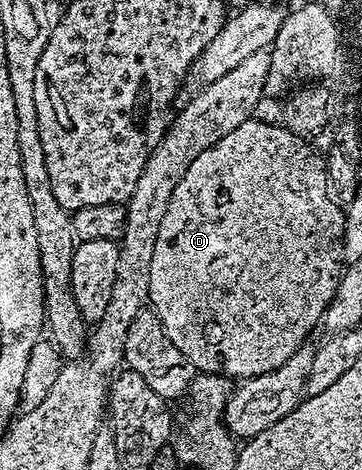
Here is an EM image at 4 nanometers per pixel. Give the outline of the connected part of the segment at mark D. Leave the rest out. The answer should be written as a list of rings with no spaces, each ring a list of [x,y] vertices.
[[[252,117],[244,125],[232,129],[228,137],[216,141],[180,177],[180,185],[172,189],[172,197],[164,209],[160,229],[152,249],[150,266],[149,306],[160,317],[164,333],[184,353],[191,367],[207,375],[225,375],[231,380],[247,381],[255,379],[269,371],[280,370],[281,366],[300,347],[311,338],[310,330],[322,319],[326,306],[333,304],[334,292],[340,278],[340,256],[342,254],[342,230],[346,220],[343,208],[330,197],[327,168],[322,168],[319,156],[315,155],[303,140],[298,139],[291,131],[281,125],[263,123],[261,118]]]

